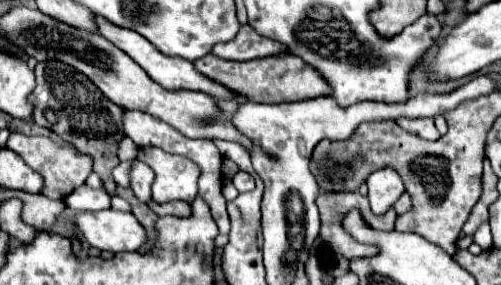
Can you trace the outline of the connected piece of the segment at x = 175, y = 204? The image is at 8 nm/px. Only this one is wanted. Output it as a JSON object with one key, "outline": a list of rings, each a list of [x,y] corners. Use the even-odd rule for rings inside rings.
{"outline":[[[154,201],[148,203],[150,209],[156,213],[156,215],[174,215],[174,217],[190,217],[192,215],[192,209],[188,203],[184,201],[170,201],[168,205],[156,205]]]}

